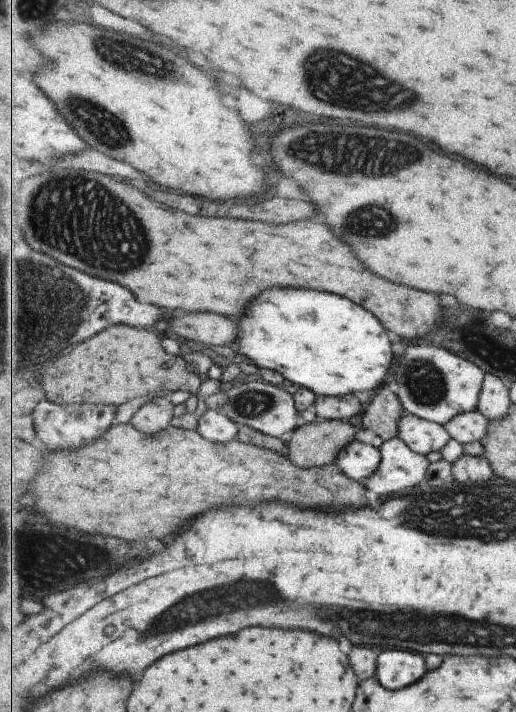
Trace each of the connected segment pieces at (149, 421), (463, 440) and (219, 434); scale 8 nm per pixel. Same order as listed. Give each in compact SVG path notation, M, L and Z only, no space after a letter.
M165 396L152 398L141 404L131 418L131 423L137 430L145 434L157 434L171 427L175 414L175 405Z
M479 410L461 412L444 425L452 438L462 444L479 442L488 435L489 419Z
M207 409L197 422L197 430L213 442L238 440L239 425L222 410Z

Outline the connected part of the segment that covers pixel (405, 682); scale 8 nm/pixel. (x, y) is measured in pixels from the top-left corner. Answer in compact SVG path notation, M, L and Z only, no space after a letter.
M385 650L379 654L378 666L376 677L391 690L415 684L429 670L425 656L409 650Z

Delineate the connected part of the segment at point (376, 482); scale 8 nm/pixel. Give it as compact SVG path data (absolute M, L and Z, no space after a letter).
M397 437L384 441L379 448L382 454L381 464L377 472L373 472L363 483L365 488L368 488L371 506L377 506L391 496L402 496L409 487L419 486L426 479L426 471L430 466L429 458L411 449L402 438Z

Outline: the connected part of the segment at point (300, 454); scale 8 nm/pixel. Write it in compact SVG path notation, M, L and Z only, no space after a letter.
M320 420L306 423L286 438L289 460L301 468L337 463L337 452L357 440L358 423Z

